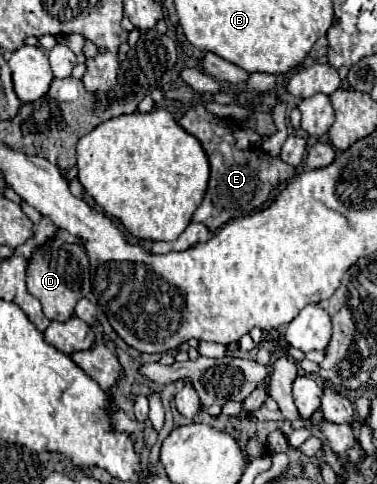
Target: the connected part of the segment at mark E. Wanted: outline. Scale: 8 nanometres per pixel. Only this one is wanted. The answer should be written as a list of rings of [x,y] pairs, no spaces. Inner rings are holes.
[[[195,102],[179,120],[179,124],[191,132],[193,136],[199,138],[203,144],[209,162],[211,162],[211,178],[209,178],[209,188],[207,194],[201,202],[201,206],[195,210],[193,220],[195,222],[205,222],[211,232],[221,228],[233,218],[247,216],[255,210],[259,210],[273,194],[277,184],[287,182],[295,176],[295,168],[285,164],[281,158],[269,156],[265,152],[259,152],[257,148],[251,150],[239,150],[235,148],[235,138],[231,132],[231,120],[217,120],[215,114],[211,114],[203,102]],[[245,208],[245,214],[243,210]]]

